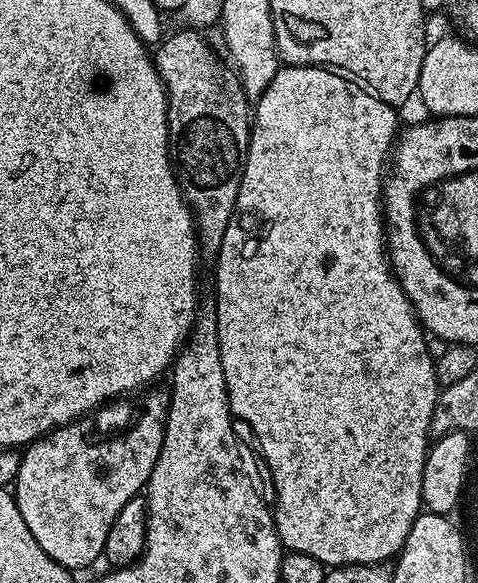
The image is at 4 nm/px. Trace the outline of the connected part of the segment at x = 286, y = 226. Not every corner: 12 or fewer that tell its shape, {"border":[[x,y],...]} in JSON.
{"border":[[252,108],[214,264],[283,549],[380,564],[440,385],[390,267],[399,109]]}

